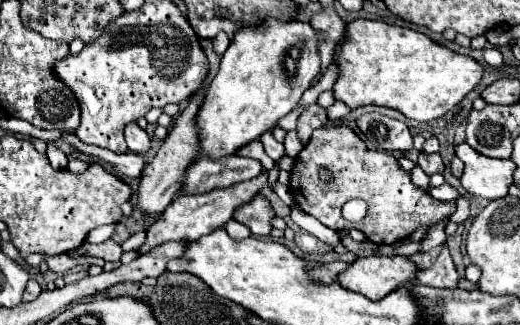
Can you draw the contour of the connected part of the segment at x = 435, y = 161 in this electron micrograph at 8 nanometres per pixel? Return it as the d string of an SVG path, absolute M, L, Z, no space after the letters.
M420 152L416 164L418 164L428 176L432 176L432 174L444 174L444 162L442 162L440 154L424 154L424 152Z

